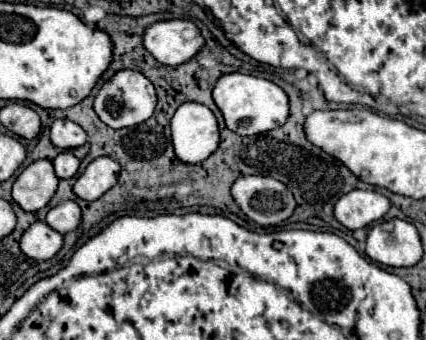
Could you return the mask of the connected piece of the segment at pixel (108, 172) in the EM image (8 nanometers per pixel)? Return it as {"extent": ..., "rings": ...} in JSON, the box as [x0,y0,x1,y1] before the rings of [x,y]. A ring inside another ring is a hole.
{"extent":[73,156,121,200],"rings":[[[107,156],[95,158],[85,168],[85,172],[77,178],[77,182],[73,186],[73,192],[81,200],[97,200],[107,190],[111,190],[115,186],[117,176],[119,176],[119,170],[121,170],[121,166],[115,160],[111,160]]]}

